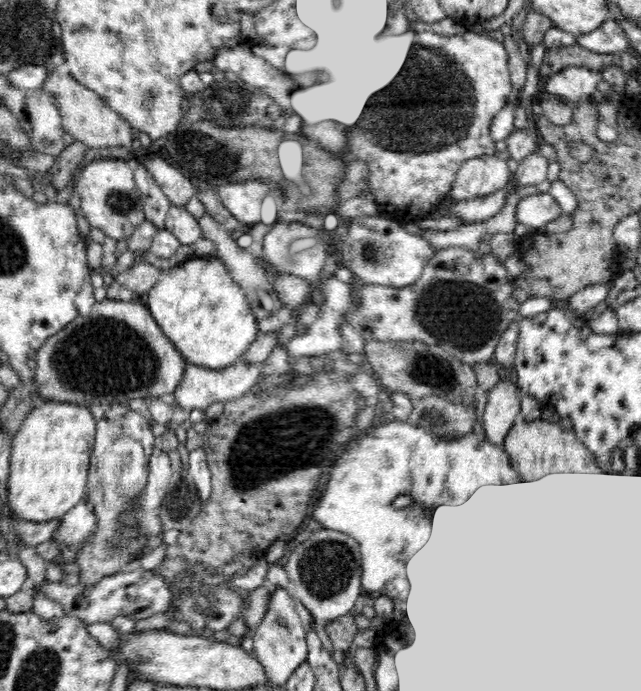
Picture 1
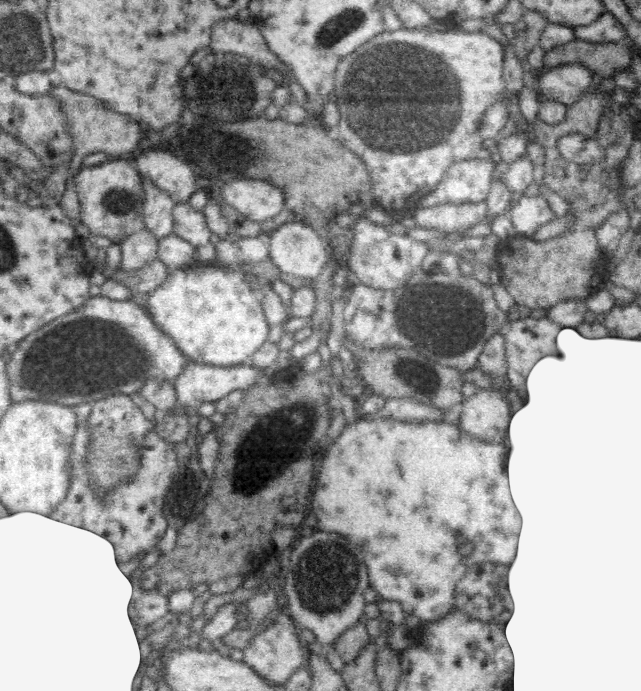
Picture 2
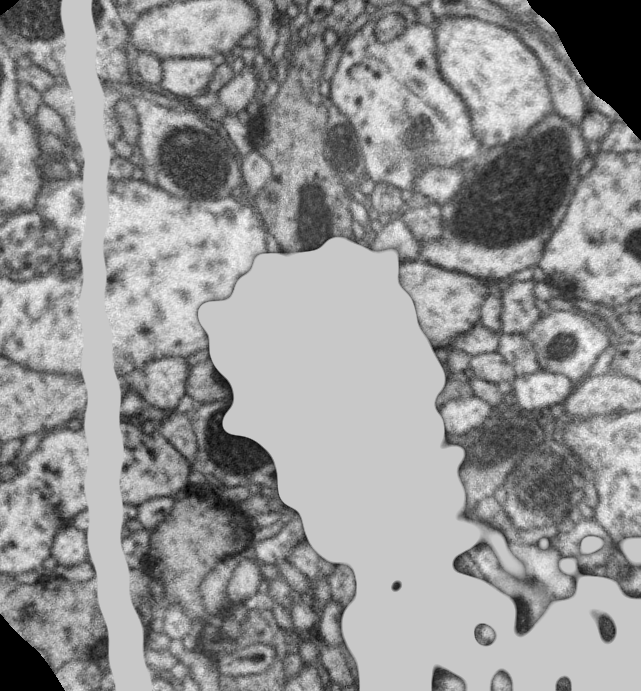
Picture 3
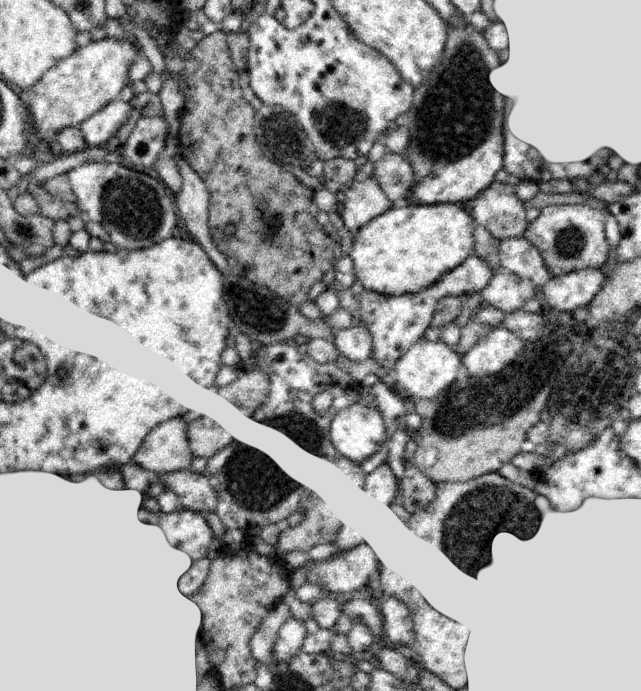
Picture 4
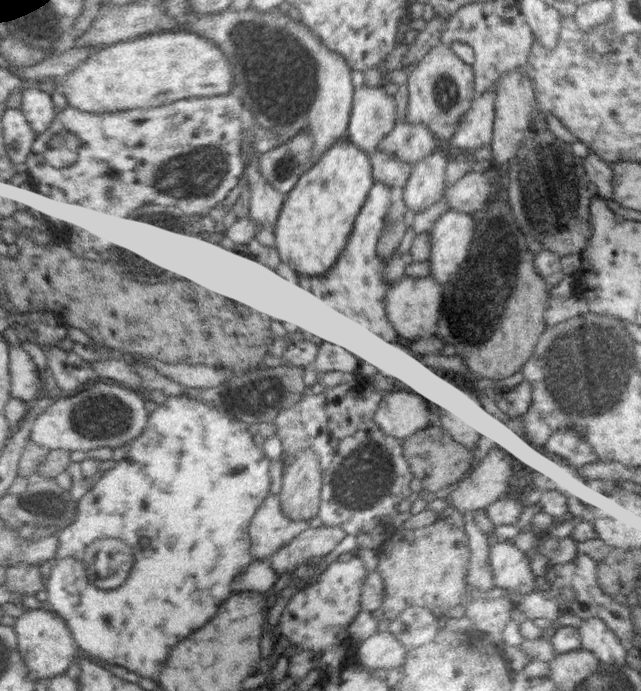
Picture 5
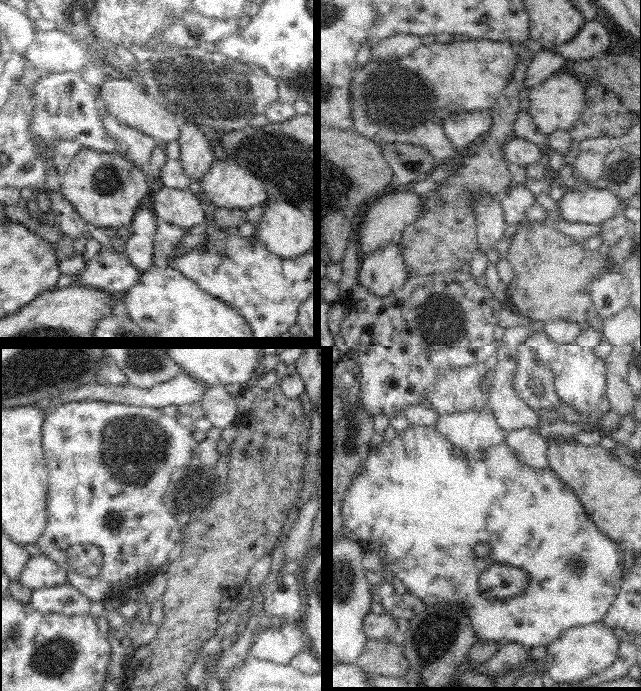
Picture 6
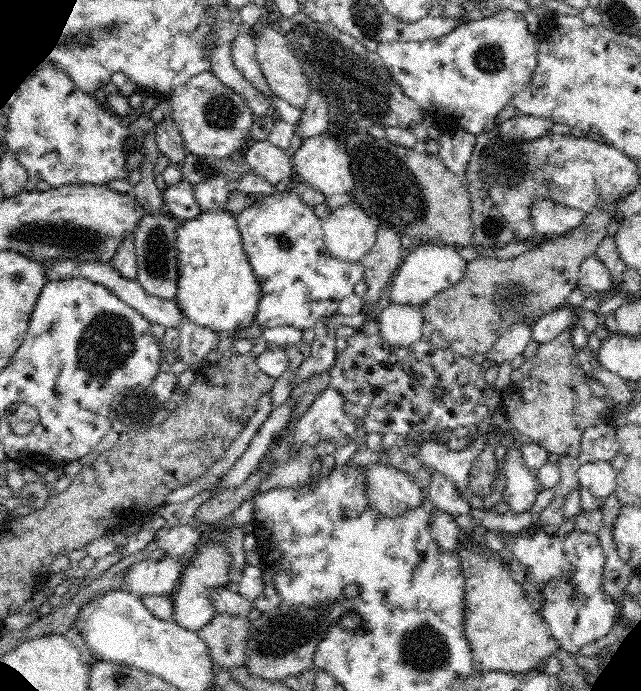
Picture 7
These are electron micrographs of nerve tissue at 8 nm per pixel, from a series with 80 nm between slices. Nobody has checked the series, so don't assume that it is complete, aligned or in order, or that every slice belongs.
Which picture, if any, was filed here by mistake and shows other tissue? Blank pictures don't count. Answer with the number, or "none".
none

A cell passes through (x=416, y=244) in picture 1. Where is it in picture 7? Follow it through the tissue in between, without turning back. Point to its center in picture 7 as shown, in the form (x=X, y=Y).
(x=400, y=326)

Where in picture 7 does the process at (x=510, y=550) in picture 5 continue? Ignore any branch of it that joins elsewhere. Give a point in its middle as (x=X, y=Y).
(x=631, y=358)

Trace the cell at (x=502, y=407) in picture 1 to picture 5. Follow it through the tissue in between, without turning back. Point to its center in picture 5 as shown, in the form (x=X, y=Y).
(x=268, y=532)

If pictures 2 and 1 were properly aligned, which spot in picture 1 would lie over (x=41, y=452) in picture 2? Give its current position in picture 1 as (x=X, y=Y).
(x=58, y=456)

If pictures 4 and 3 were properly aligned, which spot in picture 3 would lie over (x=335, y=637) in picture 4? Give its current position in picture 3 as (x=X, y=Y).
(x=278, y=606)

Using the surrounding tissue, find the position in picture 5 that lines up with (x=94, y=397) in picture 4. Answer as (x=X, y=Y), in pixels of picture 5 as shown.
(x=185, y=542)

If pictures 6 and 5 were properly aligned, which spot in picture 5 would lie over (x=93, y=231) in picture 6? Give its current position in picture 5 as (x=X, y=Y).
(x=403, y=88)

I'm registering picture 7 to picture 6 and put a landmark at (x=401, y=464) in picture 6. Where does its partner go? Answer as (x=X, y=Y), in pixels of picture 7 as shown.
(x=327, y=482)

